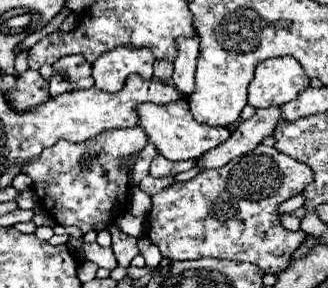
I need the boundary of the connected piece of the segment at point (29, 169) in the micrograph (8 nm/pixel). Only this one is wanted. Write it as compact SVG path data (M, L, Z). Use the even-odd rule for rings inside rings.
M140 127L112 129L112 133L104 133L104 137L80 145L58 141L54 147L44 149L38 159L26 161L20 171L32 179L32 191L38 203L58 225L76 225L88 233L96 221L110 221L116 211L124 211L130 189L126 173L120 171L120 163L134 161L146 145L148 135Z

